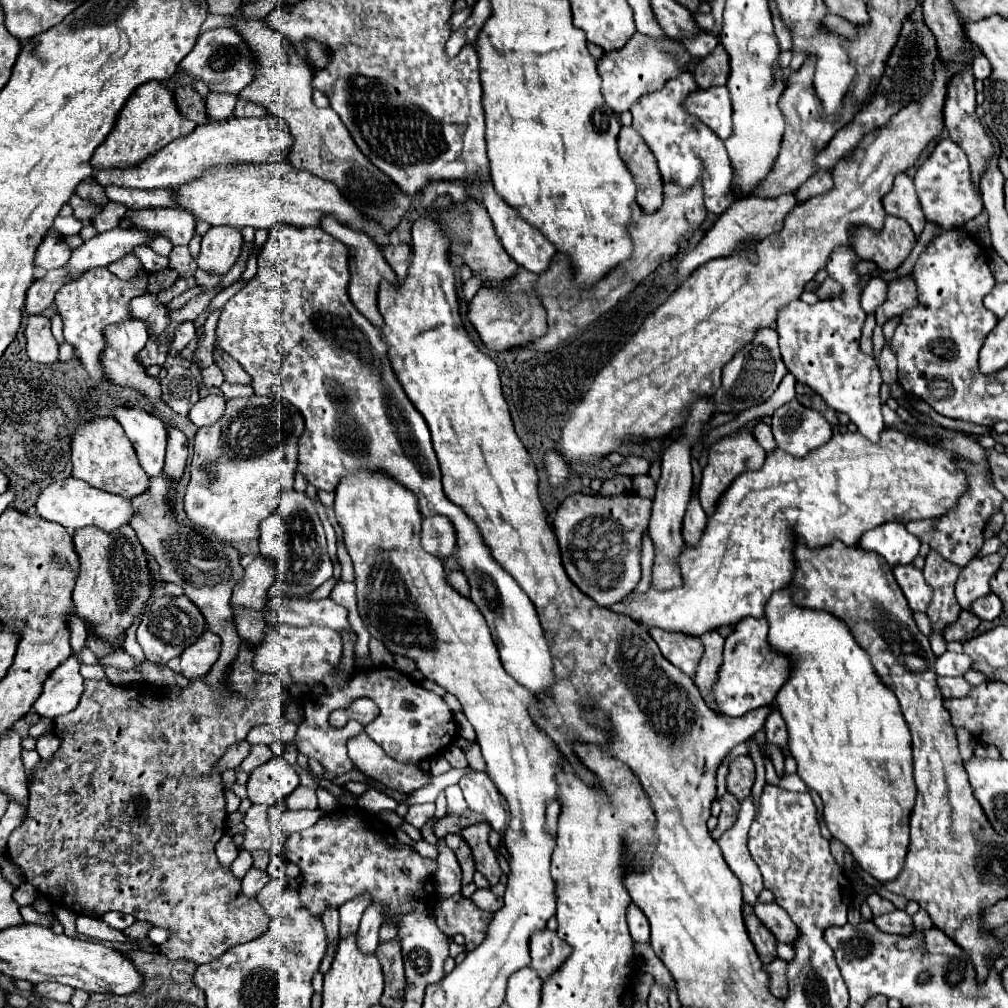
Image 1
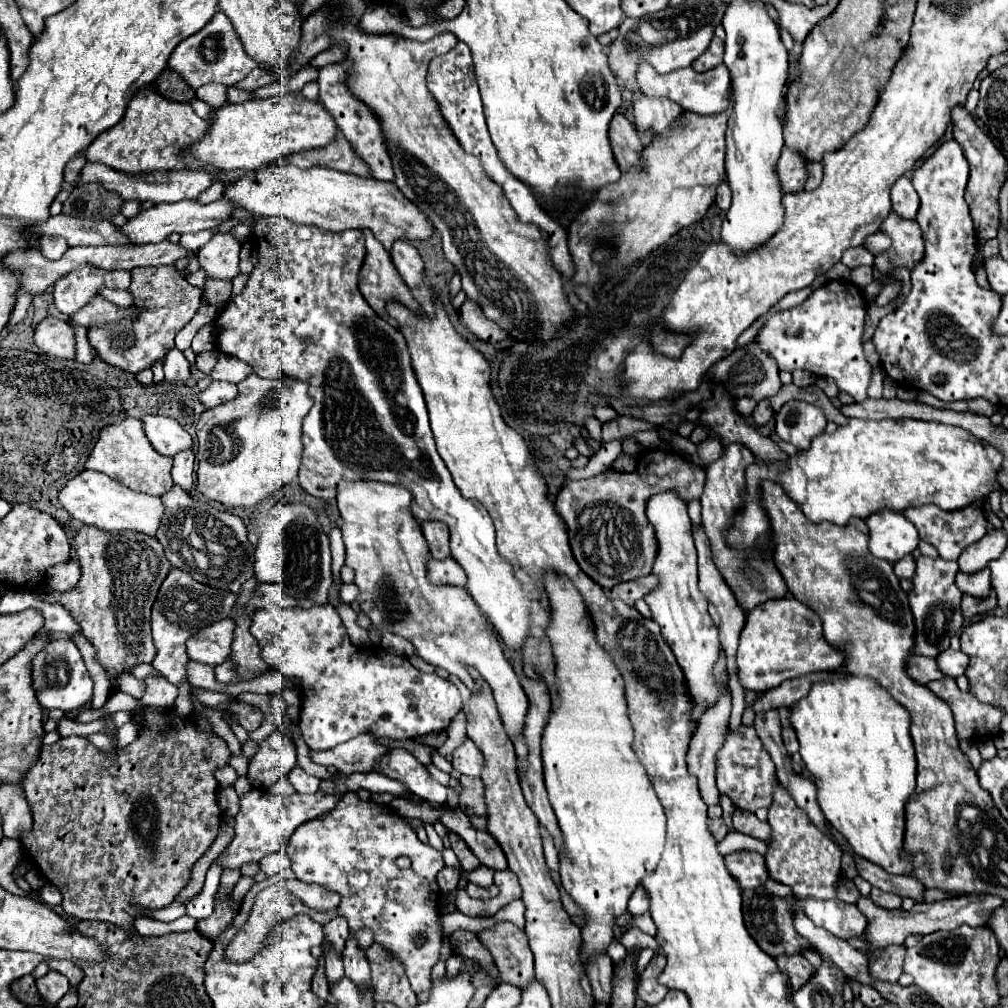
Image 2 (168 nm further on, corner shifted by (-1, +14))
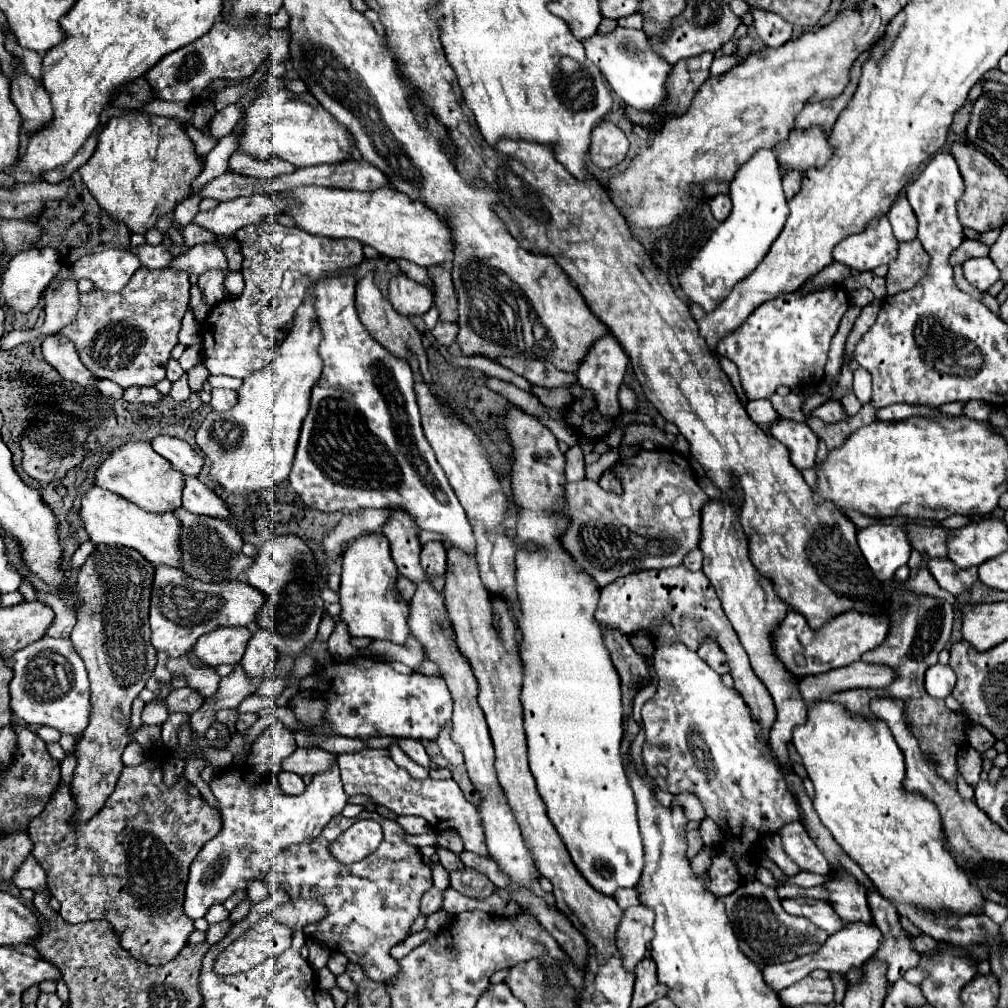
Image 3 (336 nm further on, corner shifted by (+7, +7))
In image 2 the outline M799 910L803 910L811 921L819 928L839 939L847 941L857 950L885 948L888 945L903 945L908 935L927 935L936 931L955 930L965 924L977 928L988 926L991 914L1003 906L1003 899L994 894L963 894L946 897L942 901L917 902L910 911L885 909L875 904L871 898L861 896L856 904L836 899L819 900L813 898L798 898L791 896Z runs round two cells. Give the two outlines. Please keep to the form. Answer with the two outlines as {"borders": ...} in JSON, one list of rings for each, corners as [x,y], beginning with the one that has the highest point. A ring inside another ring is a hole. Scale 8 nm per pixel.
{"borders":[[[[963,894],[960,896],[946,897],[942,901],[917,902],[910,911],[899,909],[885,909],[875,904],[871,898],[861,896],[857,901],[859,911],[867,917],[868,927],[863,938],[853,938],[849,944],[857,950],[870,950],[885,948],[888,945],[903,945],[908,935],[927,935],[936,931],[955,930],[965,924],[969,927],[977,928],[988,926],[991,914],[995,909],[1003,906],[1003,899],[994,894]]],[[[791,896],[799,910],[803,910],[811,921],[819,928],[839,939],[849,942],[853,938],[863,938],[866,935],[867,917],[859,911],[857,904],[836,899],[819,900],[813,898],[798,898]]]]}

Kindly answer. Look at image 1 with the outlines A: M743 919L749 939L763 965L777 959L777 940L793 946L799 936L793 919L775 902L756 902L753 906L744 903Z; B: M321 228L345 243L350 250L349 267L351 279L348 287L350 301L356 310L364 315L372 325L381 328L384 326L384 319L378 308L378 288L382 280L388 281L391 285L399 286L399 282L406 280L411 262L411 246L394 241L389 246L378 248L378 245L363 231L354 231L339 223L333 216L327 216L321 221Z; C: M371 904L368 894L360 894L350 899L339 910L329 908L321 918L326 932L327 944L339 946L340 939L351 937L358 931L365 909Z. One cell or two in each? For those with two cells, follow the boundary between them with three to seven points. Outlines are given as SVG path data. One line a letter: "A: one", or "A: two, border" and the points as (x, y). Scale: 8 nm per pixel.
A: two, border (753, 906), (754, 913), (777, 939)
B: two, border (381, 248), (385, 261), (399, 281)
C: two, border (339, 910), (338, 934), (341, 938)

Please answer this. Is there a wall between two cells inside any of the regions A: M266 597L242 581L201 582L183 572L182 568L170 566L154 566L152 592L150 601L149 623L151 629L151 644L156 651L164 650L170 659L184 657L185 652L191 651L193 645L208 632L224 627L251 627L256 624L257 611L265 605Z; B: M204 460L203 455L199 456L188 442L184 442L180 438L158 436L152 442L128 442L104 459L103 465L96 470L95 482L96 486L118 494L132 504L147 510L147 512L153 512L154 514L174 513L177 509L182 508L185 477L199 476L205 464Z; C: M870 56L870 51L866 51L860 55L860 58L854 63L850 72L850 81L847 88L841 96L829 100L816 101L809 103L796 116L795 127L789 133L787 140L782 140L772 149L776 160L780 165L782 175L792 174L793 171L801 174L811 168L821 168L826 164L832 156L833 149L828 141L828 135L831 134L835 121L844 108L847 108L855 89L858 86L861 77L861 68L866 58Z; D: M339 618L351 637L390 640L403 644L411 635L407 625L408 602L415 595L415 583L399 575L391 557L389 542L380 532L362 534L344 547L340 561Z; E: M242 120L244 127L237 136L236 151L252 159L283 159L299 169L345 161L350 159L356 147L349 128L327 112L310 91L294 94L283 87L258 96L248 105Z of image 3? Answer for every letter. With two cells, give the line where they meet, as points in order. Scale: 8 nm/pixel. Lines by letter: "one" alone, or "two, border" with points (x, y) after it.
A: one
B: two, border (150, 442), (151, 447), (156, 452), (174, 469), (186, 476)
C: two, border (795, 127), (804, 129), (817, 125), (827, 135)
D: two, border (398, 574), (395, 581), (395, 590), (407, 603)
E: one

